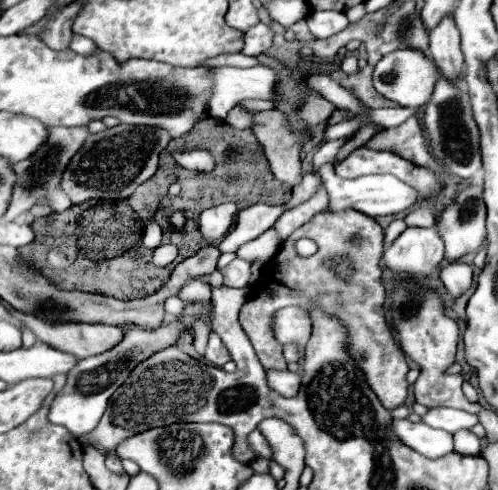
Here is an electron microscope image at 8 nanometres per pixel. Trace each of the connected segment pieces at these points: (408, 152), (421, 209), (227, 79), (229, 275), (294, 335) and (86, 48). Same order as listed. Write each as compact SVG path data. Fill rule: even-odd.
M409 118L407 122L403 122L397 128L381 130L365 146L371 150L397 152L405 160L411 160L419 166L425 166L425 168L437 172L445 180L445 184L449 184L449 176L447 176L445 168L439 166L435 156L431 156L431 148L427 144L427 138L423 136L421 122L417 118Z
M417 204L411 210L411 214L405 216L405 222L407 226L415 226L415 228L429 228L429 226L435 226L435 214L425 204Z
M267 66L255 68L215 68L213 72L213 98L209 102L209 114L223 120L225 114L247 98L277 100L275 86L279 74Z
M235 258L229 266L225 266L221 270L223 278L225 278L225 286L233 286L233 288L243 288L249 284L249 278L251 278L251 264L241 260L241 258Z
M285 308L279 310L275 316L275 336L281 344L297 342L301 344L301 358L299 366L303 364L303 348L307 344L312 331L312 322L308 313L300 308Z
M73 32L73 38L71 38L69 48L75 50L75 52L79 52L79 54L83 54L83 56L87 56L87 54L91 54L91 52L97 50L97 46L89 38L85 38L81 34L75 34L75 32Z

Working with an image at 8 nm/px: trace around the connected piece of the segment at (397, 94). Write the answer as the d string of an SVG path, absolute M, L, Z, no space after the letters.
M395 50L395 52L383 56L375 64L373 86L379 94L383 94L385 98L397 102L399 106L421 108L429 102L439 78L441 78L441 72L439 72L437 64L425 52L421 52L421 50Z

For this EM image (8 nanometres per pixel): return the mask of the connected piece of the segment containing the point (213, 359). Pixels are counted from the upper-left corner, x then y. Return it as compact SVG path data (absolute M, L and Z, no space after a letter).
M211 332L211 334L209 334L209 342L207 342L205 356L207 356L207 360L209 360L213 366L219 366L219 368L221 368L225 362L229 362L229 360L231 360L231 356L229 356L227 348L223 346L221 338L219 338L215 332Z

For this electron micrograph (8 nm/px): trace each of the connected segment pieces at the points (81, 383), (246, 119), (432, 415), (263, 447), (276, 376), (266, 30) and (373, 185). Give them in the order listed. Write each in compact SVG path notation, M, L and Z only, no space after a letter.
M199 302L187 304L183 310L183 316L177 322L161 324L159 328L153 328L153 330L139 328L139 326L125 328L123 340L117 344L117 348L111 348L99 356L89 356L89 358L79 360L79 364L67 374L67 384L65 384L63 392L53 400L53 406L49 412L49 422L65 426L75 436L83 436L83 434L91 432L99 424L99 420L109 404L109 398L129 378L133 366L141 364L143 360L147 360L147 356L153 356L155 352L161 352L163 348L175 346L183 332L193 332L193 326L197 320L211 326L211 302L209 304L199 304Z
M235 106L229 114L227 114L227 118L225 118L225 122L229 124L229 126L233 126L233 128L237 128L237 130L243 130L243 128L249 128L251 126L251 112L249 110L245 110L243 106Z
M435 408L435 410L429 410L425 416L423 416L423 422L433 426L433 428L443 428L451 434L455 434L457 430L461 428L471 428L475 426L479 420L477 416L473 414L467 414L463 410L451 410L451 408Z
M253 430L253 432L249 434L249 448L259 457L266 459L271 458L272 452L269 450L269 444L267 444L265 436L263 436L259 430Z
M267 370L267 384L281 396L295 396L301 384L301 376L291 370Z
M257 22L255 26L251 26L245 32L245 48L243 48L243 54L247 54L247 56L259 56L267 48L271 48L271 44L273 44L273 30L267 24Z
M327 162L319 168L319 176L323 178L325 190L329 194L329 212L341 212L341 210L357 210L371 218L385 216L385 214L397 214L403 210L409 210L417 202L417 192L407 186L405 182L397 180L395 176L369 176L369 178L355 178L355 180L343 180L335 174L333 164Z

